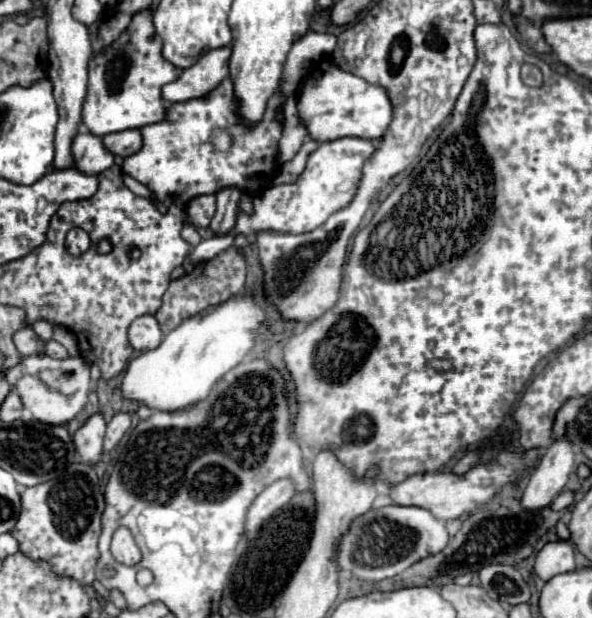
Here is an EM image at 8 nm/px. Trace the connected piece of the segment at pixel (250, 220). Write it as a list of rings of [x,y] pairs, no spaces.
[[[341,137],[335,141],[321,143],[319,149],[309,155],[307,167],[295,183],[275,185],[265,189],[261,195],[257,195],[253,199],[255,213],[239,215],[235,227],[227,235],[201,241],[191,251],[191,263],[195,265],[195,263],[203,263],[203,259],[213,259],[215,255],[219,255],[221,251],[233,245],[235,235],[255,235],[259,231],[269,231],[269,229],[277,233],[305,233],[317,229],[327,221],[329,215],[351,203],[359,187],[363,165],[373,155],[373,151],[375,151],[373,141],[361,137]]]

